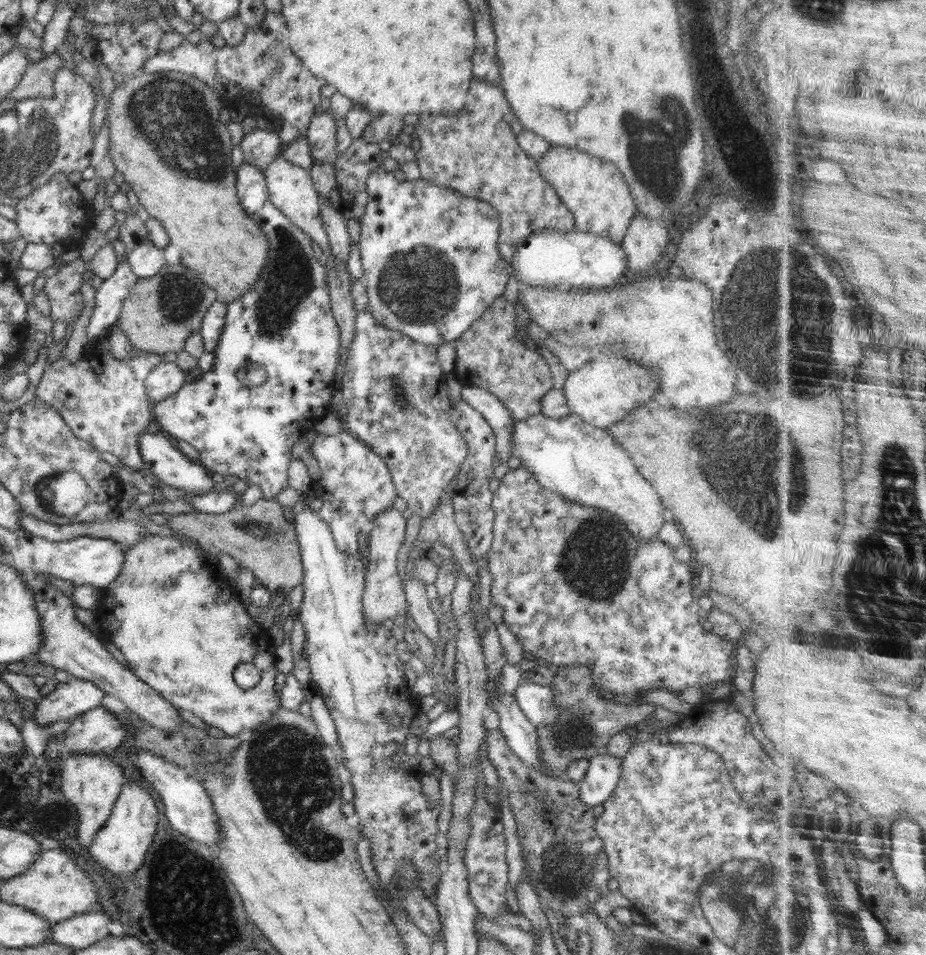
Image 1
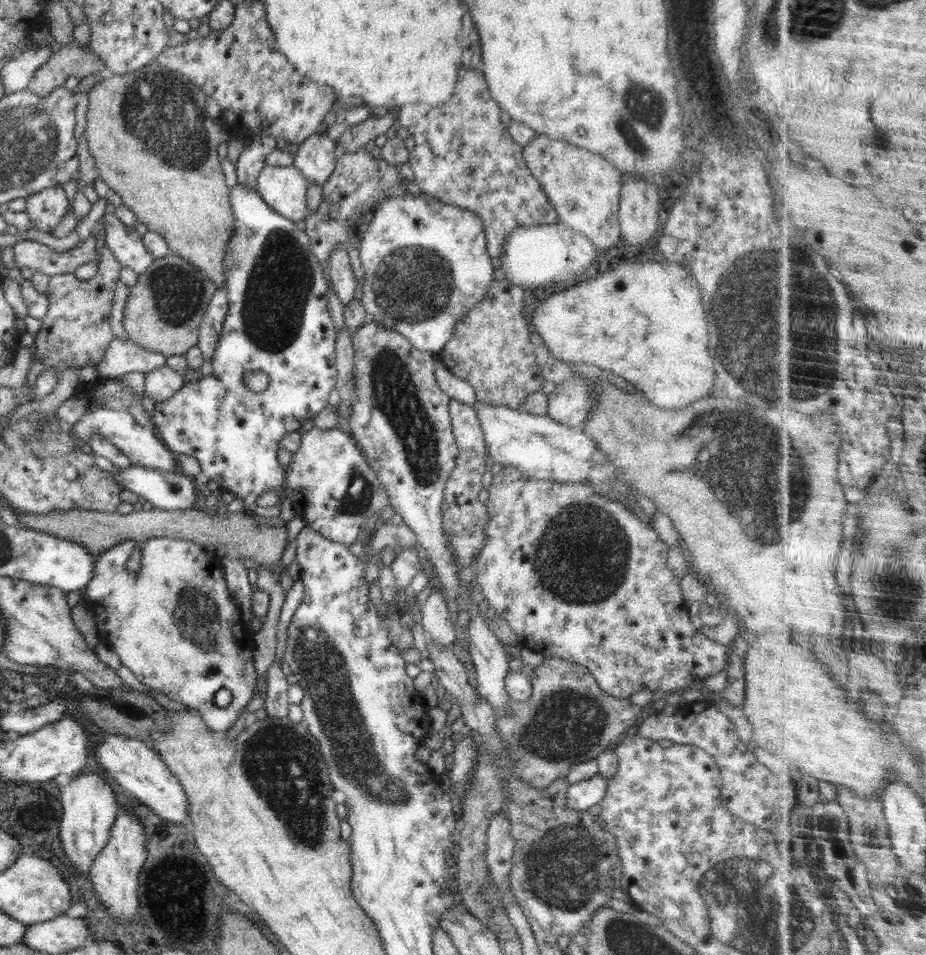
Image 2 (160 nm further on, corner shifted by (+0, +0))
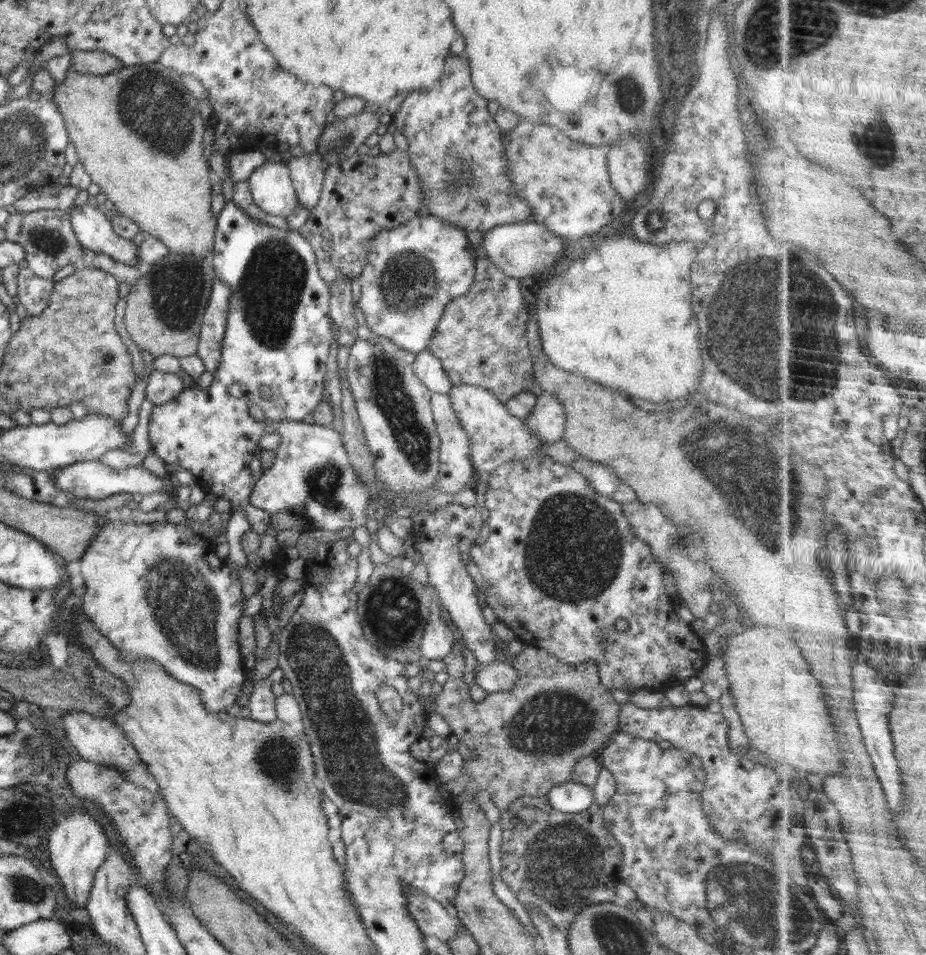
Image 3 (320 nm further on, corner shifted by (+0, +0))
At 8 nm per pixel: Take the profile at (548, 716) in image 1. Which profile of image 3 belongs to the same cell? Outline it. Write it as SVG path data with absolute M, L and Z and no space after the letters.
M500 661L490 666L477 666L474 669L474 682L487 693L507 691L518 682L518 671Z

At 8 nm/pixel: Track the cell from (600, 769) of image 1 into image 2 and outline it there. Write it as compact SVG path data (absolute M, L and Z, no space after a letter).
M600 773L592 778L580 780L568 787L566 795L566 807L572 810L594 810L605 795L609 779Z

